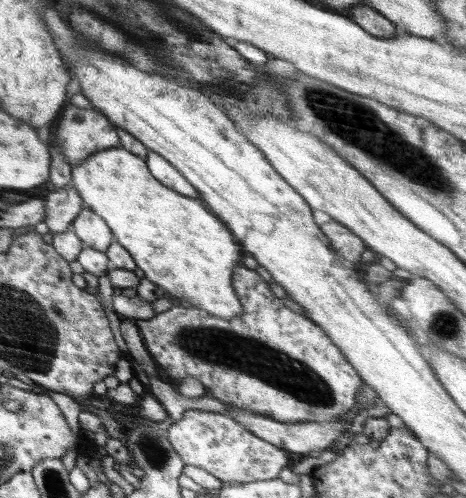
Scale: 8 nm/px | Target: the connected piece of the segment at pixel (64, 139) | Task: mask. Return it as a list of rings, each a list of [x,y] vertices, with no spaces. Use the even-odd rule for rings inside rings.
[[[70,104],[61,115],[52,139],[59,142],[61,153],[74,166],[95,152],[118,147],[120,139],[114,127],[97,109]]]

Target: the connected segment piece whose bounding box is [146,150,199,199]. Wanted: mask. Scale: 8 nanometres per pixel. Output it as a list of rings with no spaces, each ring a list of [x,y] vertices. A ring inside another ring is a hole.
[[[149,150],[146,161],[151,174],[164,186],[171,187],[172,190],[179,191],[188,198],[199,199],[199,191],[196,190],[196,187],[192,186],[188,179],[184,178],[183,173],[176,170],[176,167],[172,166],[172,163],[168,162],[163,155]]]

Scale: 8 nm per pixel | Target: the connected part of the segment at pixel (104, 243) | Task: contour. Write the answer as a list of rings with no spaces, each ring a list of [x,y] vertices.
[[[88,208],[79,212],[71,226],[84,245],[103,253],[116,239],[105,220]]]

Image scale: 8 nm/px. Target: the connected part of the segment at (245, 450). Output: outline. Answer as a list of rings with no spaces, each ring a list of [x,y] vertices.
[[[188,410],[182,419],[173,421],[167,428],[167,439],[190,467],[199,467],[224,482],[256,482],[273,480],[284,466],[288,466],[288,456],[282,448],[252,434],[243,424],[230,416]]]

